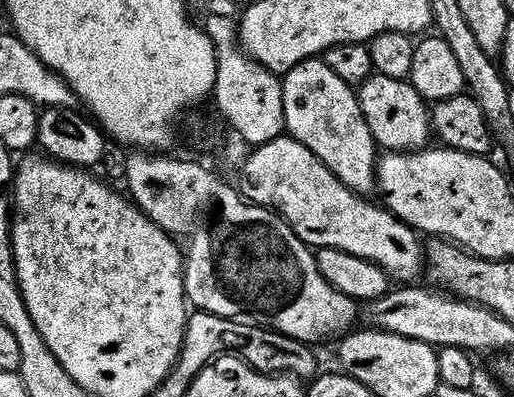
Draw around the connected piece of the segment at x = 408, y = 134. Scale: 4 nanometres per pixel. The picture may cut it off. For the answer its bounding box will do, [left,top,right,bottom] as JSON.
[357,73,432,152]

